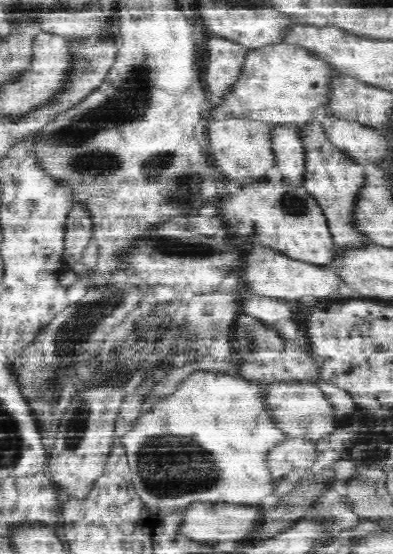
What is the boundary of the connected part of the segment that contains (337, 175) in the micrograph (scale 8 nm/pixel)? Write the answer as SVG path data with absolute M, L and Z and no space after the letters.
M313 121L305 125L299 125L299 127L303 127L303 136L306 138L308 153L308 176L303 187L318 200L319 205L326 213L331 233L333 233L334 236L335 248L338 249L340 254L347 254L348 251L355 251L359 248L373 247L375 245L373 244L373 239L358 225L359 194L361 194L361 190L367 186L367 172L365 172L365 168L347 159L345 155L329 141L329 137L327 137L326 132L323 130L321 122Z

